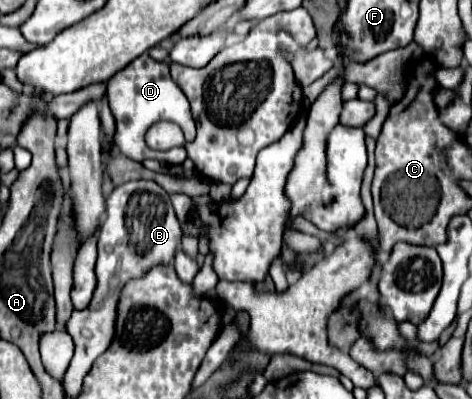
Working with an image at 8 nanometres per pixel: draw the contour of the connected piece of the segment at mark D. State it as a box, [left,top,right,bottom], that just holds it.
[106,53,196,165]

